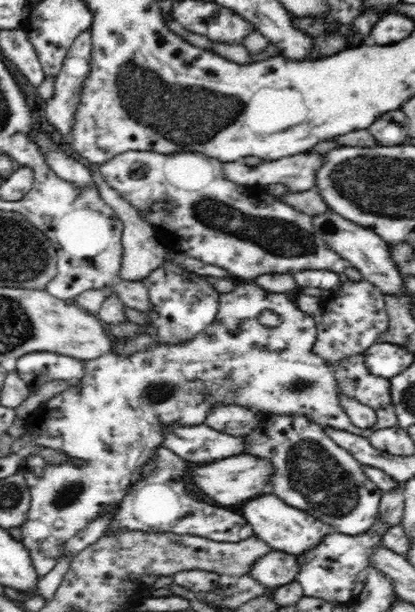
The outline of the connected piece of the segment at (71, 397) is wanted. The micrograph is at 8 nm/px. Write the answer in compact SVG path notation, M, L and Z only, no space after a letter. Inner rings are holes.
M243 281L241 286L235 286L229 292L222 290L215 321L190 341L155 345L127 357L109 352L85 361L85 377L79 384L73 383L65 392L45 401L23 419L26 432L37 446L67 455L65 462L56 464L45 462L39 455L29 455L18 466L30 490L30 509L25 523L20 527L21 541L29 549L39 578L57 564L69 538L106 512L116 510L129 489L139 480L140 470L147 459L161 448L162 428L175 423L203 424L212 404L239 405L261 413L303 415L323 428L331 426L365 438L375 429L397 426L389 379L371 374L366 369L362 354L347 356L335 366L327 364L313 351L316 332L313 316L299 310L294 295L269 294L254 282ZM264 310L279 315L281 324L277 328L266 328L259 323L258 317ZM339 394L355 398L375 410L378 416L375 426L368 429L355 426L340 405ZM73 459L83 459L83 464L75 466L70 463Z

